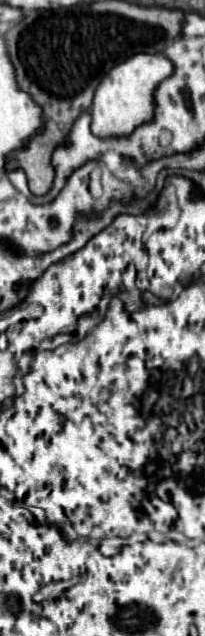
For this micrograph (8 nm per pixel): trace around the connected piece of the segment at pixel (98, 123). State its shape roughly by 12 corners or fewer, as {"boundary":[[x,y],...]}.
{"boundary":[[137,53],[95,91],[91,131],[129,135],[153,117],[153,91],[173,73]]}

